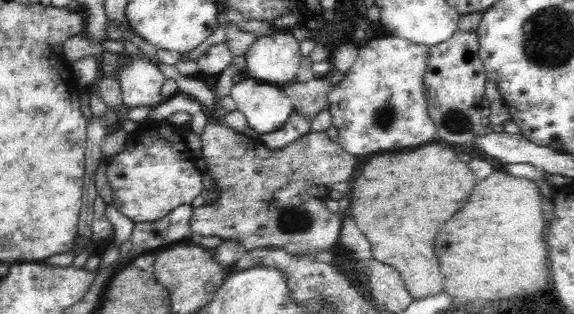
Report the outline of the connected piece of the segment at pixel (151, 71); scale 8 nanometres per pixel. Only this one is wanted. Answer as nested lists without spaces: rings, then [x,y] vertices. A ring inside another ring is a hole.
[[[105,48],[101,52],[101,76],[109,76],[113,70],[118,72],[118,81],[122,91],[122,103],[127,108],[153,108],[166,99],[161,96],[161,86],[166,80],[159,67],[147,57],[122,62],[114,48]]]

